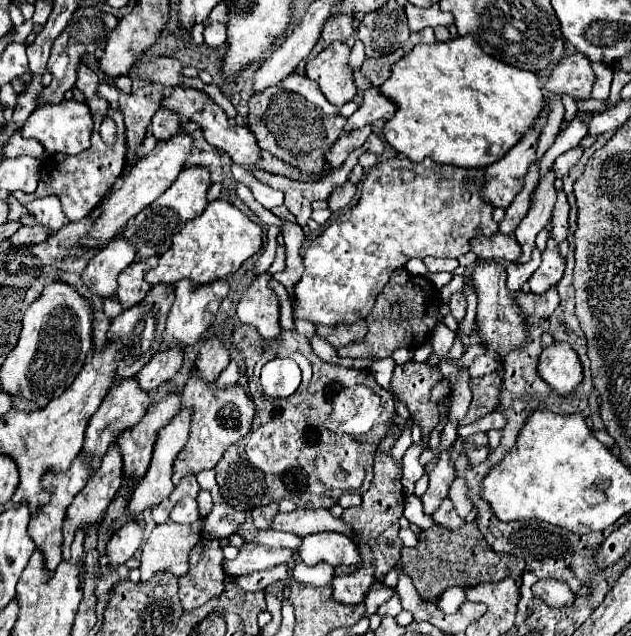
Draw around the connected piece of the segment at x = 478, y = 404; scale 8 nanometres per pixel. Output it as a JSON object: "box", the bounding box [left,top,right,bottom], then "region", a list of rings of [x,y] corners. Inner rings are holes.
{"box":[460,372,502,426],"region":[[[498,372],[470,380],[472,402],[470,402],[468,414],[460,420],[460,426],[472,424],[472,422],[484,418],[486,414],[496,412],[498,410],[498,398],[500,398],[500,386],[502,386],[502,378],[498,376]]]}

